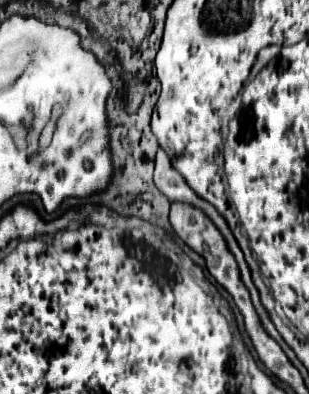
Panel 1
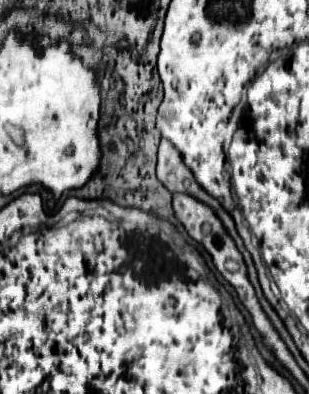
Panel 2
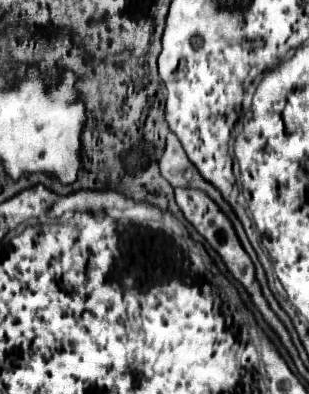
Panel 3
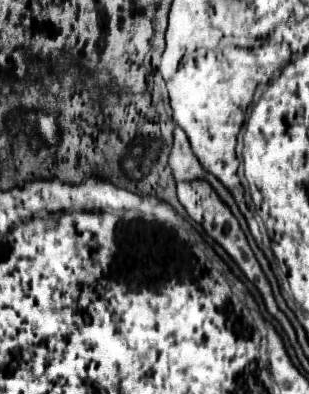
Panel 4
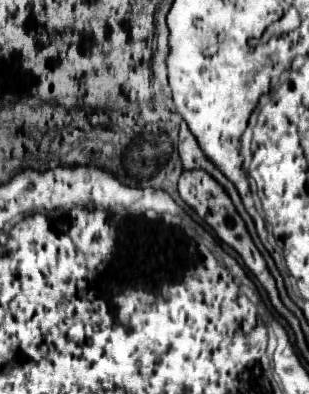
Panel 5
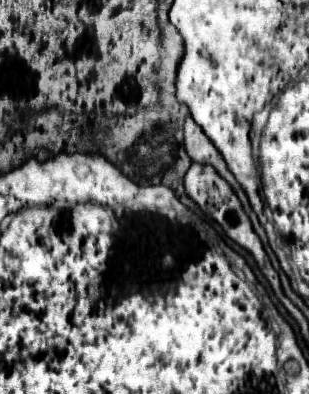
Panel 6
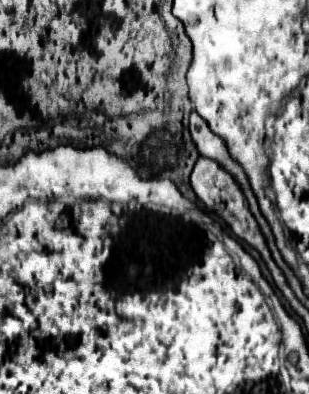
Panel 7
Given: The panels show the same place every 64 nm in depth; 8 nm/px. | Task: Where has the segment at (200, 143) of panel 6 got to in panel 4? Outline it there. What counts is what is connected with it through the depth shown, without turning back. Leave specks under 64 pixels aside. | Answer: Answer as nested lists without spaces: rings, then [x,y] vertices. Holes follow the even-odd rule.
[[[176,128],[176,132],[174,132],[170,166],[172,166],[176,180],[194,180],[194,178],[208,180],[208,172],[204,172],[202,164],[198,162],[198,158],[192,152],[192,146],[188,144],[184,130],[180,130],[180,128]]]

